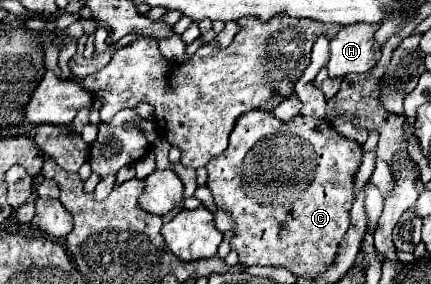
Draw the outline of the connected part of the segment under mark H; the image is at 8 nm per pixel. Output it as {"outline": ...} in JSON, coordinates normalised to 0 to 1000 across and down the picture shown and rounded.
{"outline":[[[826,81],[826,88],[794,95],[784,109],[784,123],[766,144],[761,257],[770,271],[789,271],[789,264],[807,264],[807,257],[849,257],[849,250],[858,250],[882,208],[882,173],[872,173],[872,130],[868,130],[877,95],[882,88],[849,88],[849,81]]]}

